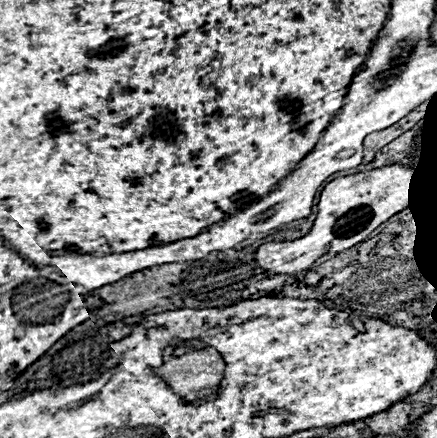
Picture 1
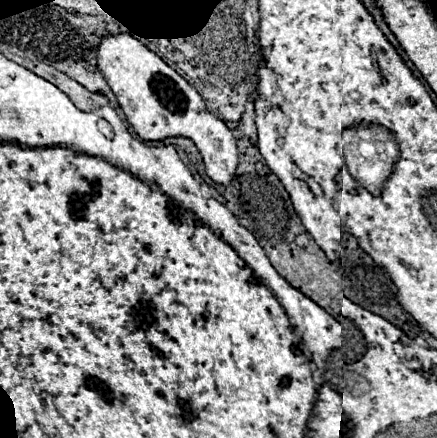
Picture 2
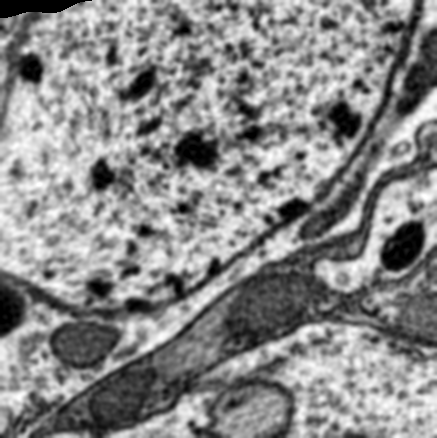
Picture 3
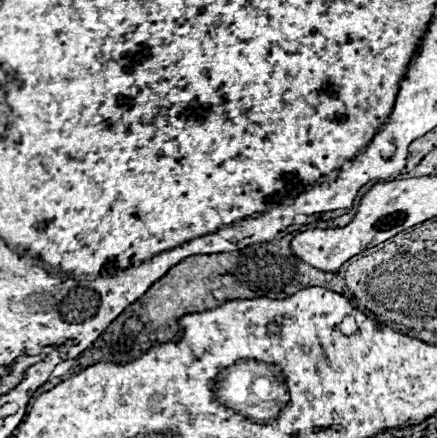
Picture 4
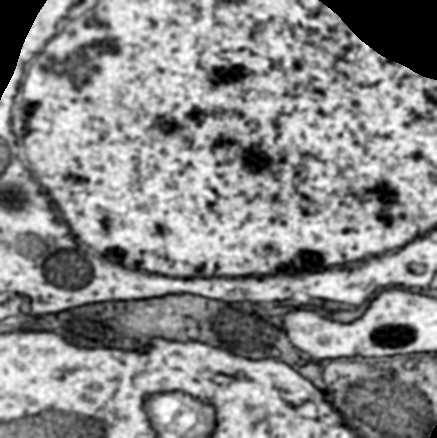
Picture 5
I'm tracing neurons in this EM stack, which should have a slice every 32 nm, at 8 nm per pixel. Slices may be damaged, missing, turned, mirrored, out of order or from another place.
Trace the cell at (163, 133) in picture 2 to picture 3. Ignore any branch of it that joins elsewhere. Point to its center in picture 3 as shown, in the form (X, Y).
(406, 222)

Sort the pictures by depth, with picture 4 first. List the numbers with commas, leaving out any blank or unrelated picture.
4, 5, 2, 1, 3

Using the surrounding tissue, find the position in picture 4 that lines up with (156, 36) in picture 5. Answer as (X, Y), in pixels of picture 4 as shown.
(49, 53)

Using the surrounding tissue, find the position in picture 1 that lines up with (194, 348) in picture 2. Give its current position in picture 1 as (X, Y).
(113, 160)

